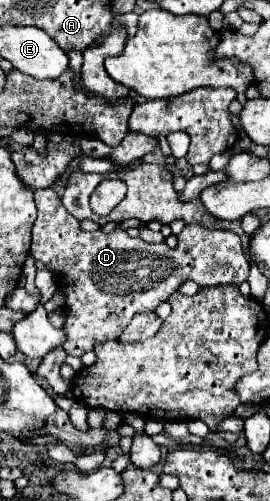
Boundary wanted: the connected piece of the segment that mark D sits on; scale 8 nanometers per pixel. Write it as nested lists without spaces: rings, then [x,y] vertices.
[[[52,188],[36,190],[36,208],[38,218],[32,228],[32,256],[40,260],[56,278],[66,294],[64,304],[64,332],[66,342],[62,348],[70,356],[82,356],[84,352],[90,352],[96,342],[116,340],[124,328],[130,324],[134,314],[142,312],[154,312],[160,302],[168,300],[172,292],[178,290],[178,286],[186,280],[194,280],[198,286],[220,286],[220,284],[236,284],[240,286],[248,278],[248,258],[244,256],[240,236],[230,230],[212,230],[200,224],[188,224],[178,236],[178,246],[172,250],[162,244],[148,244],[140,238],[130,238],[126,230],[114,230],[110,234],[104,232],[84,232],[80,230],[80,224],[74,216],[66,212],[66,208],[60,202],[60,196]]]

